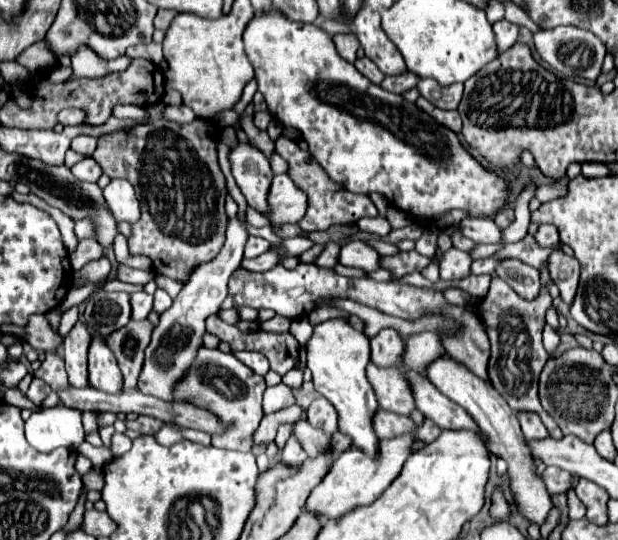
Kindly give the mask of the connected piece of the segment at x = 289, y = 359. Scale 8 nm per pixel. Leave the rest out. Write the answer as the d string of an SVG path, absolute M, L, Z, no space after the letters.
M211 315L207 319L207 333L217 335L221 341L229 343L233 351L263 353L271 363L271 369L279 375L285 375L299 361L299 343L291 333L241 333L235 325L221 321L219 315Z

